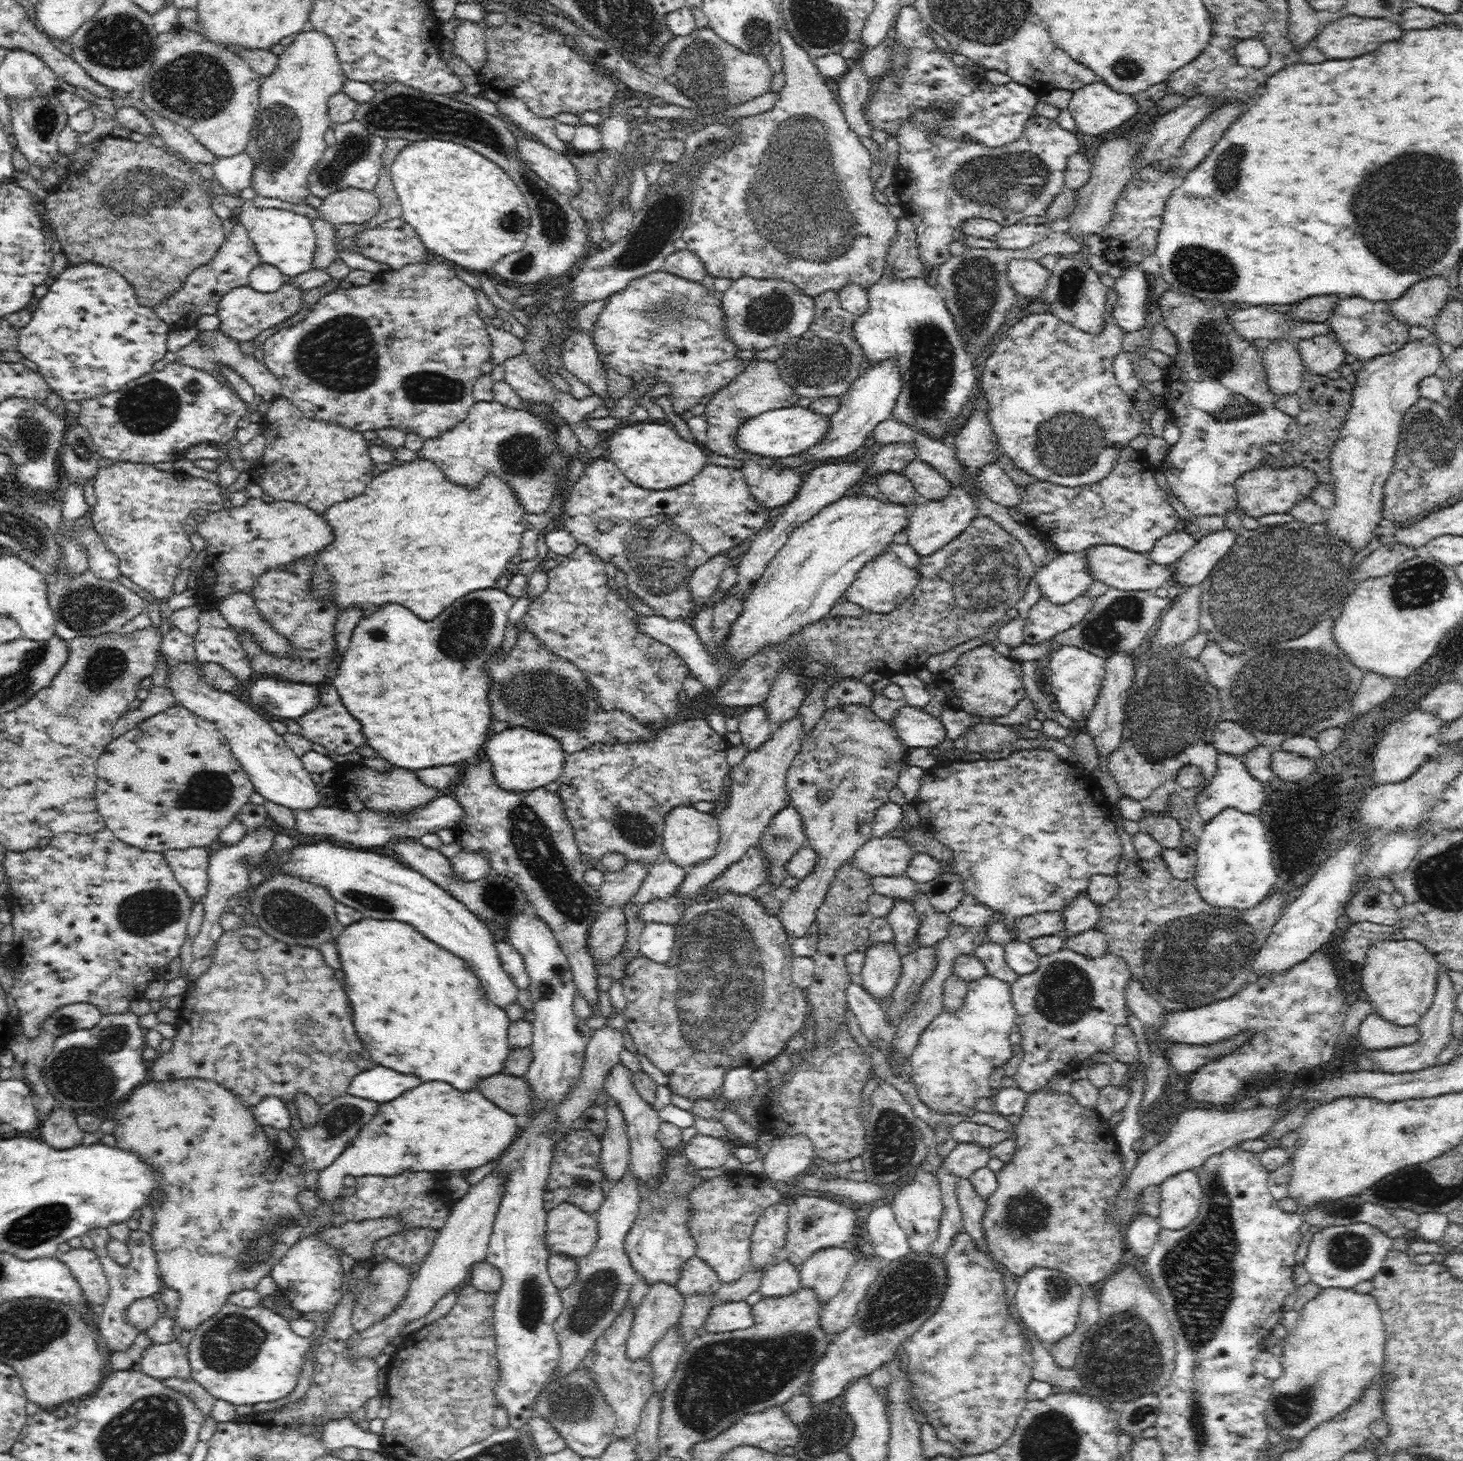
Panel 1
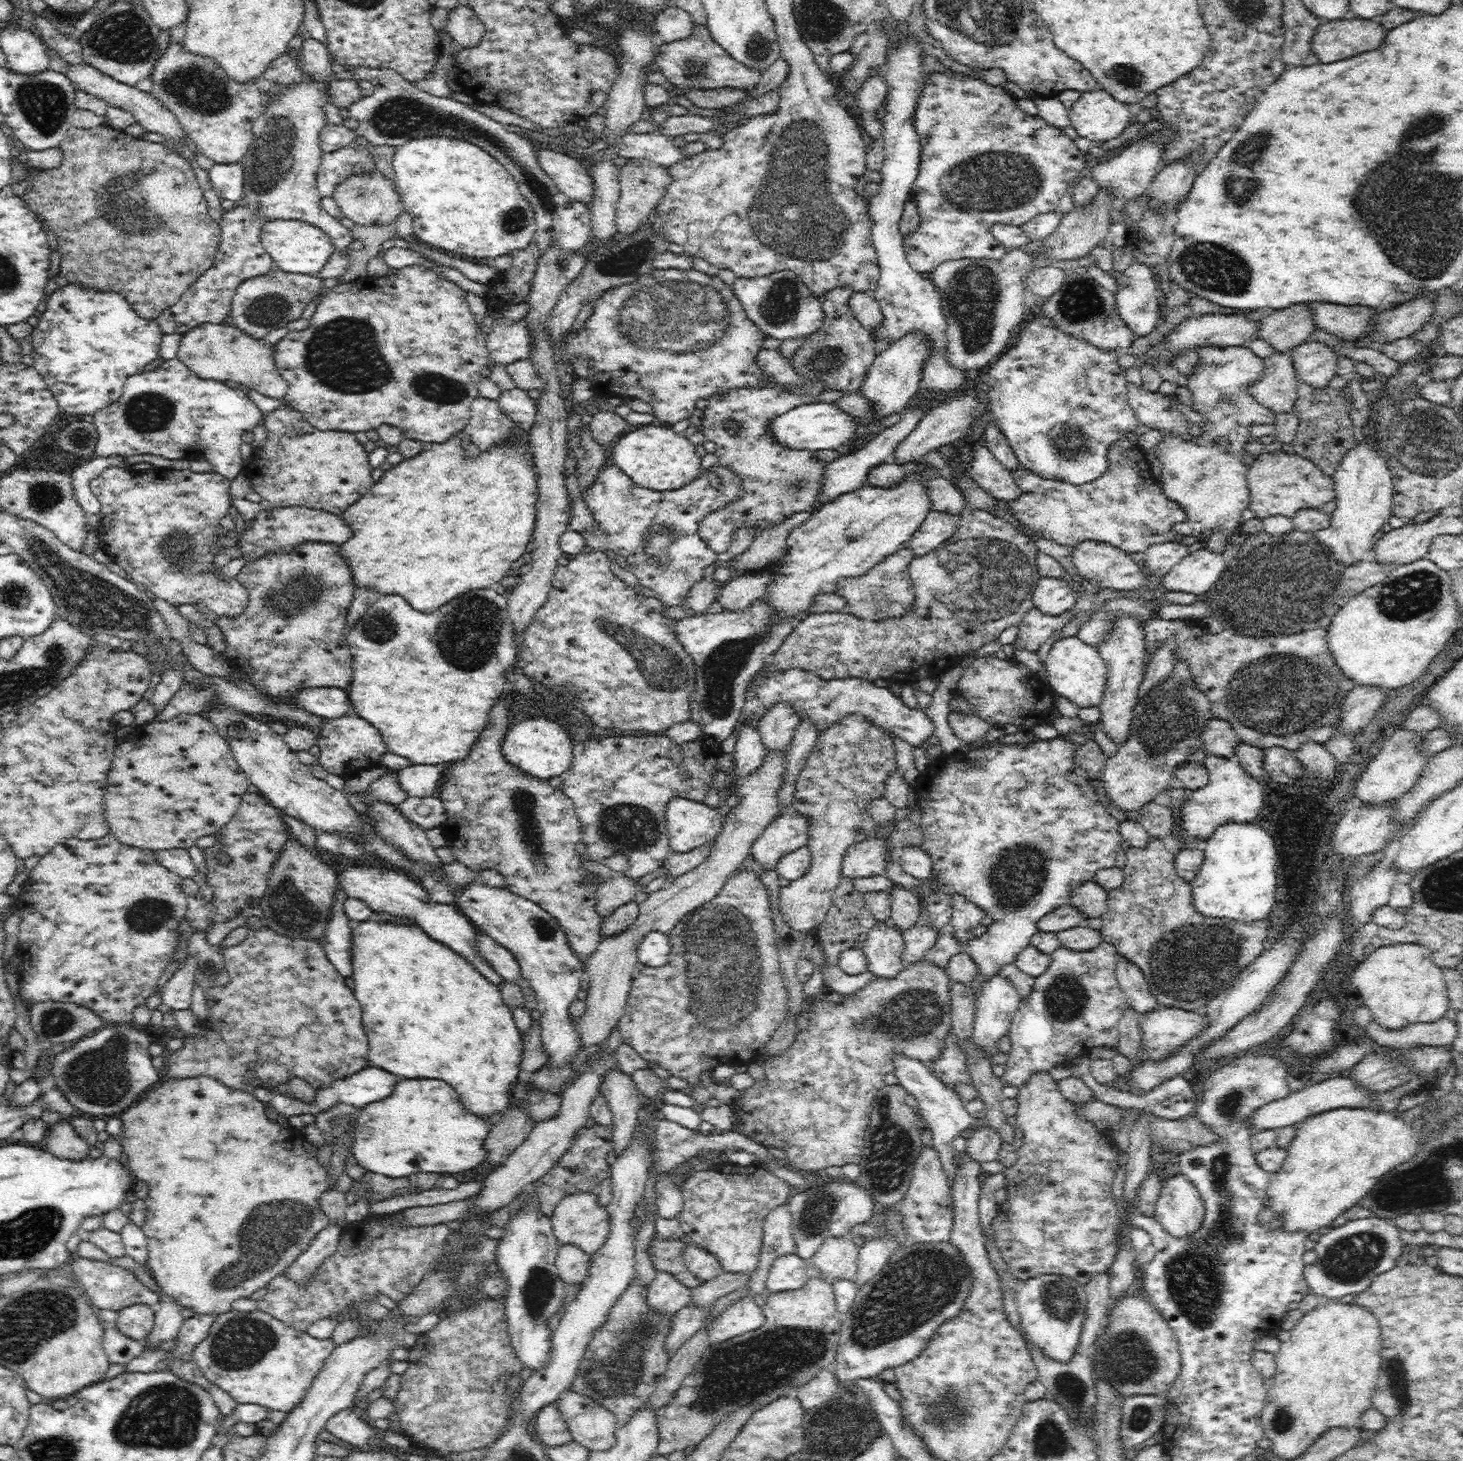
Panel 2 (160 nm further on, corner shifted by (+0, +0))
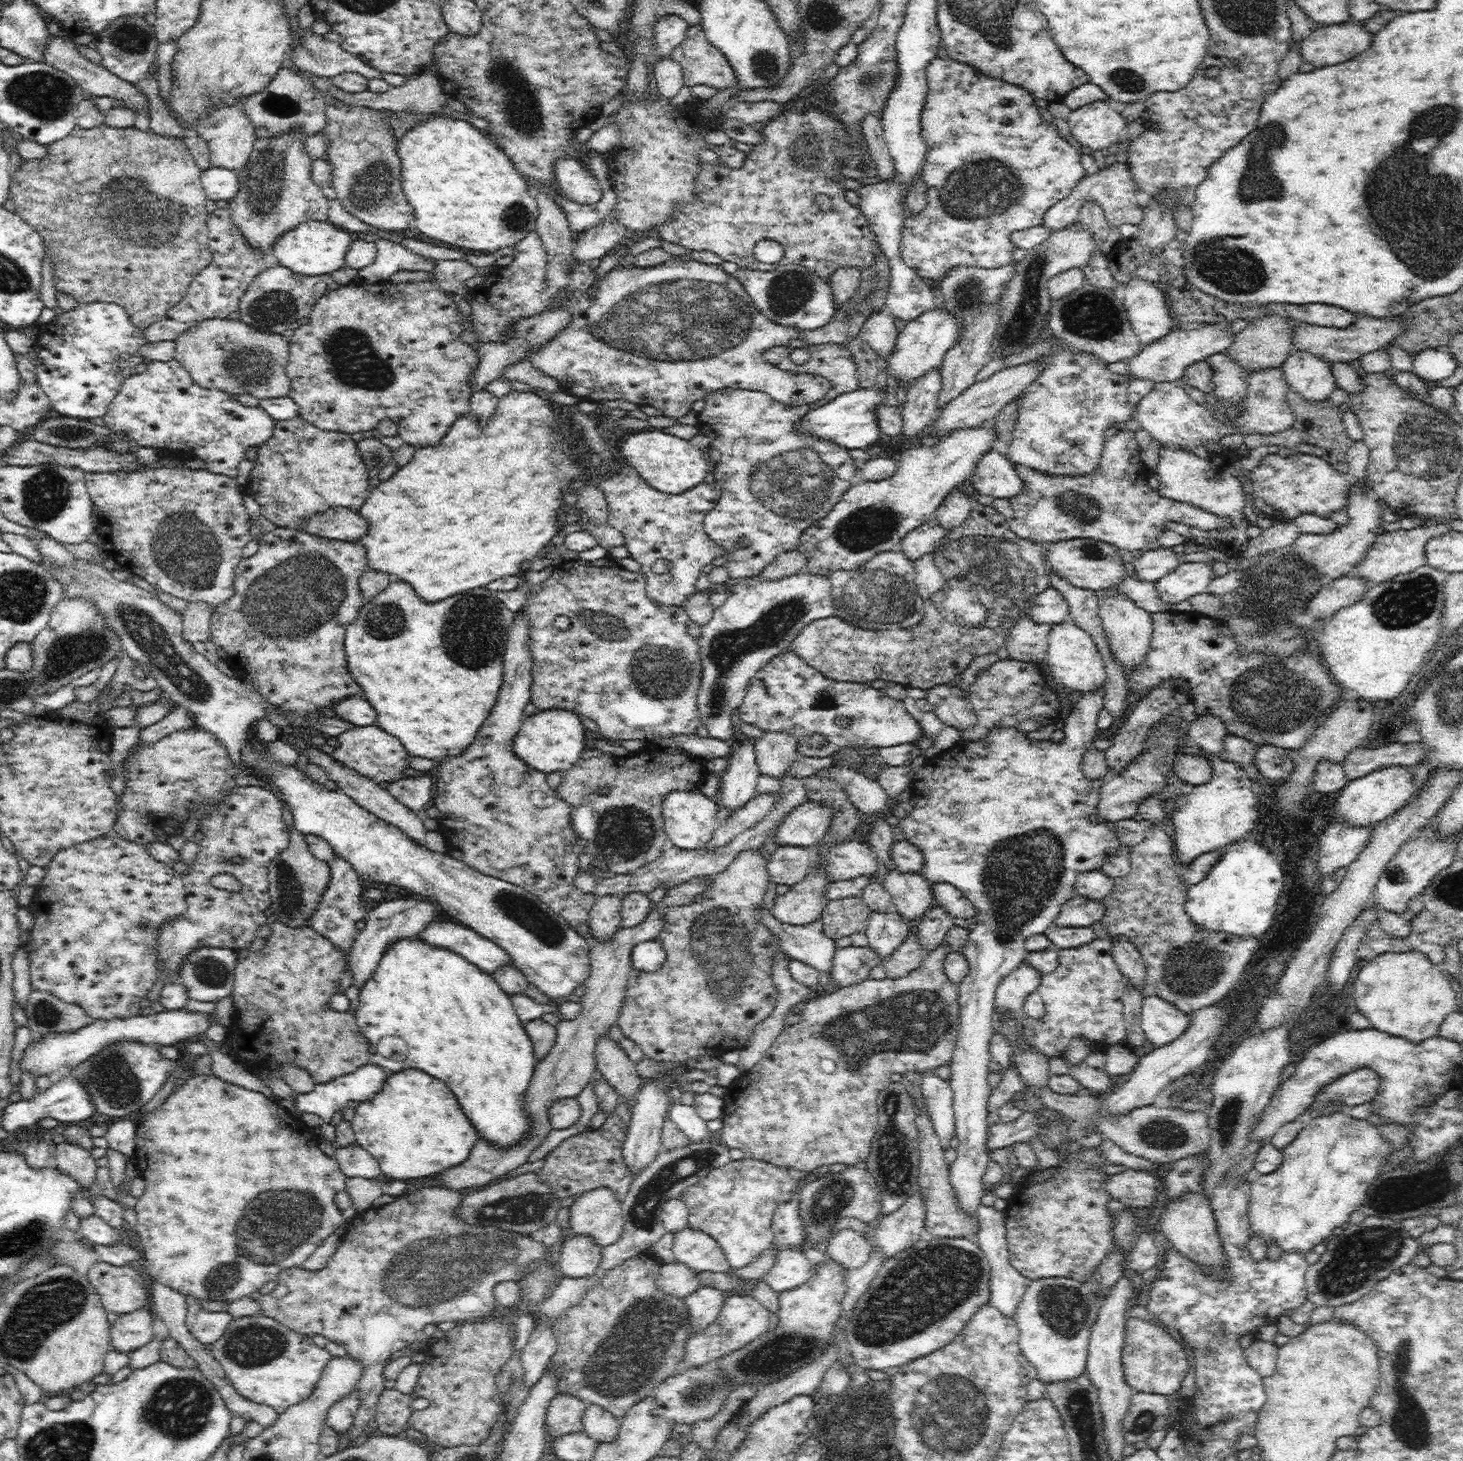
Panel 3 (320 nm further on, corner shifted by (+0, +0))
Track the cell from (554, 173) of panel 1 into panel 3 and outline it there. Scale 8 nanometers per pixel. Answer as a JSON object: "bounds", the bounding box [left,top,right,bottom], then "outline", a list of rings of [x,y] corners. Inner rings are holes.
{"bounds":[554,157,602,204],"outline":[[[582,157],[559,159],[554,164],[554,180],[558,191],[578,204],[596,204],[602,198],[601,186]]]}

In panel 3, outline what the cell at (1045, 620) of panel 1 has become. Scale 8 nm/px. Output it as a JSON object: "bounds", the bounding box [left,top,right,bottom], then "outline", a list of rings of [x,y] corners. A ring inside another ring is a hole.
{"bounds":[1006,616,1051,663],"outline":[[[1029,616],[1022,617],[1008,633],[1006,651],[1009,658],[1027,663],[1043,663],[1047,658],[1051,624],[1038,624]]]}

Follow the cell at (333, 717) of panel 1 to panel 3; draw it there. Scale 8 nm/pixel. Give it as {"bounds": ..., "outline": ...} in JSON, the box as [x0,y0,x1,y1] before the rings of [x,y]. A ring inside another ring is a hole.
{"bounds":[332,725,410,784],"outline":[[[353,725],[352,728],[348,728],[346,732],[342,732],[340,736],[336,737],[340,745],[332,753],[332,757],[376,784],[391,783],[404,778],[404,768],[410,766],[408,763],[410,762],[410,753],[406,751],[406,748],[402,748],[402,742],[396,736],[384,732],[379,726]]]}

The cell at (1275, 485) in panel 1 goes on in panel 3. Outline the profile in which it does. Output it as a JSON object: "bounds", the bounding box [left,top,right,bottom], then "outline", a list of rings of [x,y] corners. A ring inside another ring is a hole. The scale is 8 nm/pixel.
{"bounds":[1251,453,1350,521],"outline":[[[1268,453],[1251,470],[1254,507],[1271,520],[1293,521],[1300,514],[1312,513],[1322,518],[1331,518],[1336,511],[1345,510],[1348,505],[1350,474],[1338,472],[1330,463],[1314,455],[1298,453],[1282,457],[1279,453]]]}

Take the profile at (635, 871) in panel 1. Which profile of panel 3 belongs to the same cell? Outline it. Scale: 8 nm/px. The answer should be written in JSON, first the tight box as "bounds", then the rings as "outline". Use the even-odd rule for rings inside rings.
{"bounds":[590,895,622,942],"outline":[[[618,895],[598,897],[590,910],[591,942],[608,942],[621,930],[622,899]]]}

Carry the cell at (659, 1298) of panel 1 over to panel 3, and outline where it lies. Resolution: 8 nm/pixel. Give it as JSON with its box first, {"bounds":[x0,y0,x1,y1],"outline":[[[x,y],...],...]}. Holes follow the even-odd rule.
{"bounds":[656,1262,700,1299],"outline":[[[670,1262],[658,1265],[656,1274],[657,1287],[668,1295],[674,1295],[680,1299],[686,1298],[690,1293],[696,1292],[700,1283],[697,1272],[684,1263]]]}

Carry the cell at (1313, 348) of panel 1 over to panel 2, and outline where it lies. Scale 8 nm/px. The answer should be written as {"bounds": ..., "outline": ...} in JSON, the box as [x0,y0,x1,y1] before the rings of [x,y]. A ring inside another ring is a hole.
{"bounds":[1290,340,1339,389],"outline":[[[1308,340],[1290,350],[1296,377],[1316,389],[1324,389],[1337,376],[1339,354],[1327,344]]]}

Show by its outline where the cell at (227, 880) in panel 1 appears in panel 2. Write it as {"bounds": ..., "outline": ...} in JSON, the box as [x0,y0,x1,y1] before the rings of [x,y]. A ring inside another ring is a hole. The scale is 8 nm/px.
{"bounds":[162,956,195,1011],"outline":[[[188,956],[178,965],[175,974],[163,988],[162,1002],[174,1011],[190,1009],[190,998],[195,984],[195,968],[195,956]]]}

